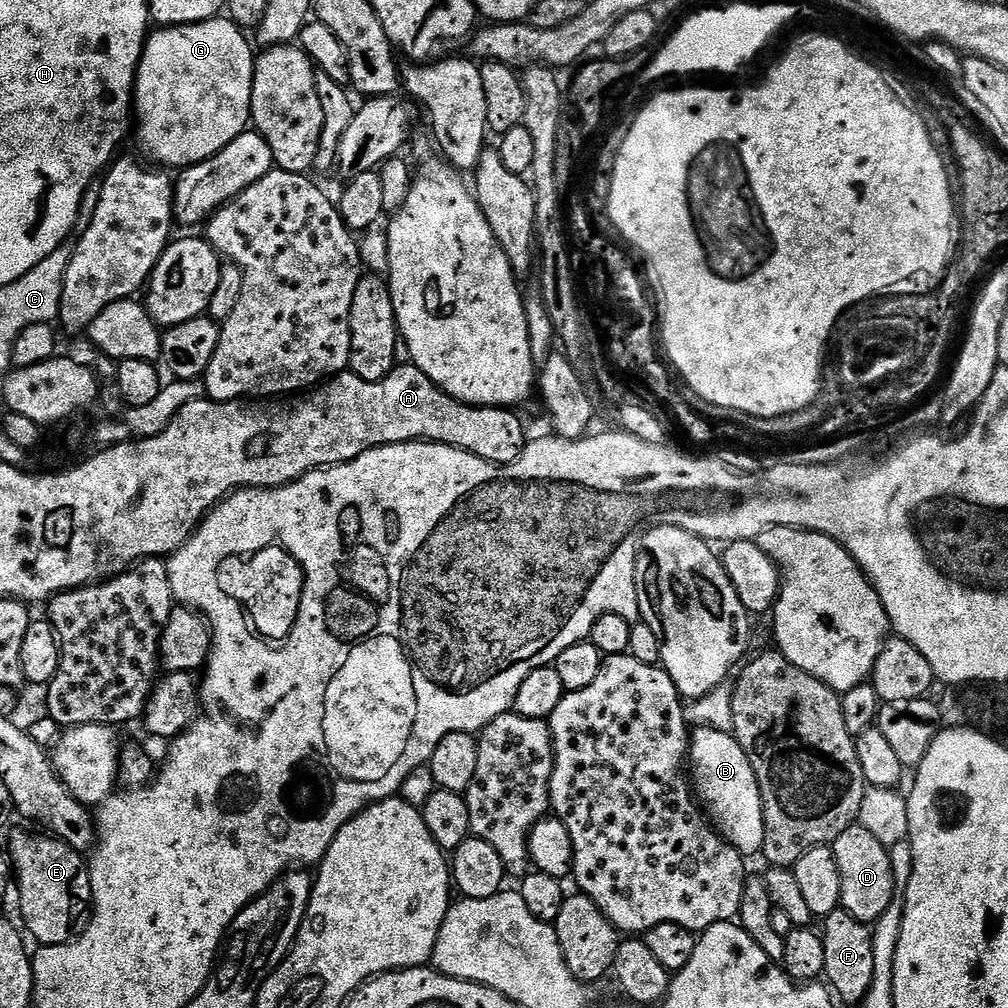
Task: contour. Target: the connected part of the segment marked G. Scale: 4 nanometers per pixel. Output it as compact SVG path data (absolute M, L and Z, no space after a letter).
M227 18L203 20L197 24L164 26L144 41L144 53L136 69L134 89L134 124L140 148L151 163L165 169L183 170L192 164L214 158L218 150L230 146L234 138L249 131L252 118L252 83L254 82L253 45L245 33Z

